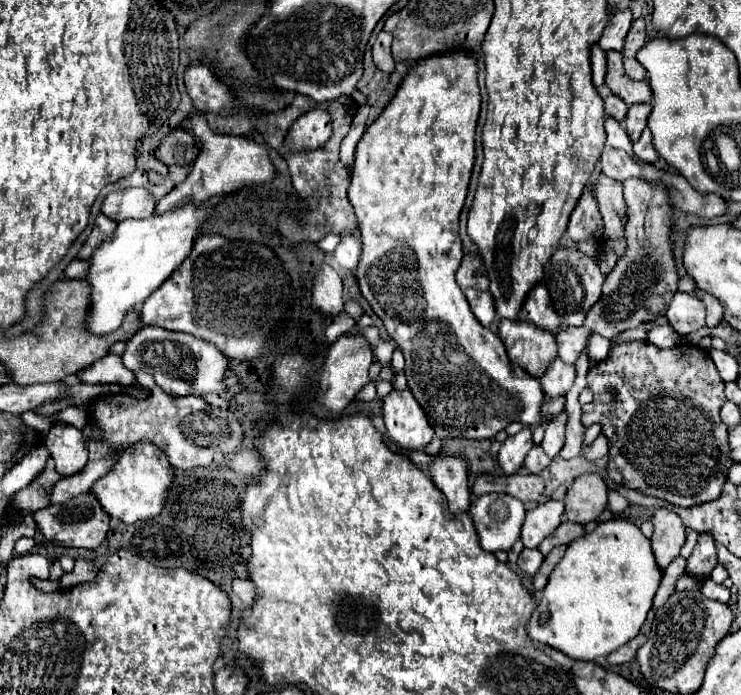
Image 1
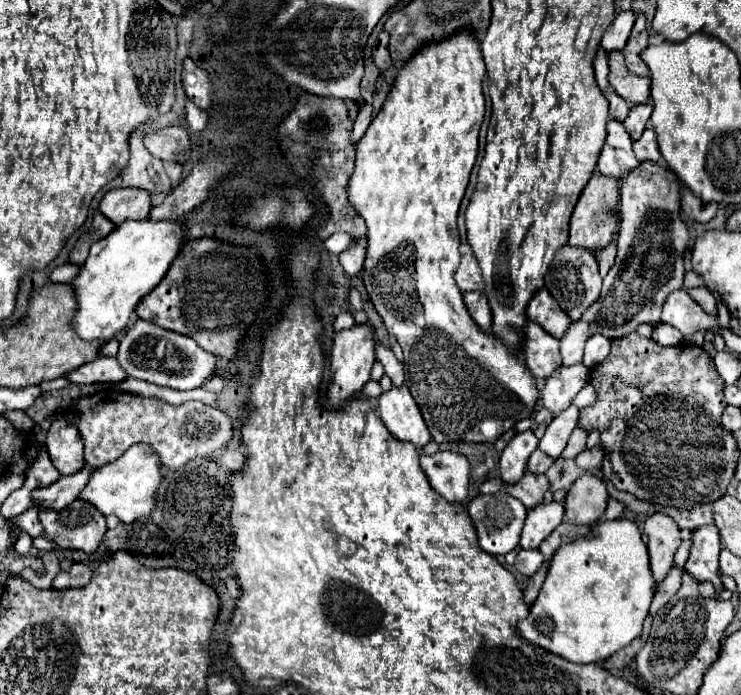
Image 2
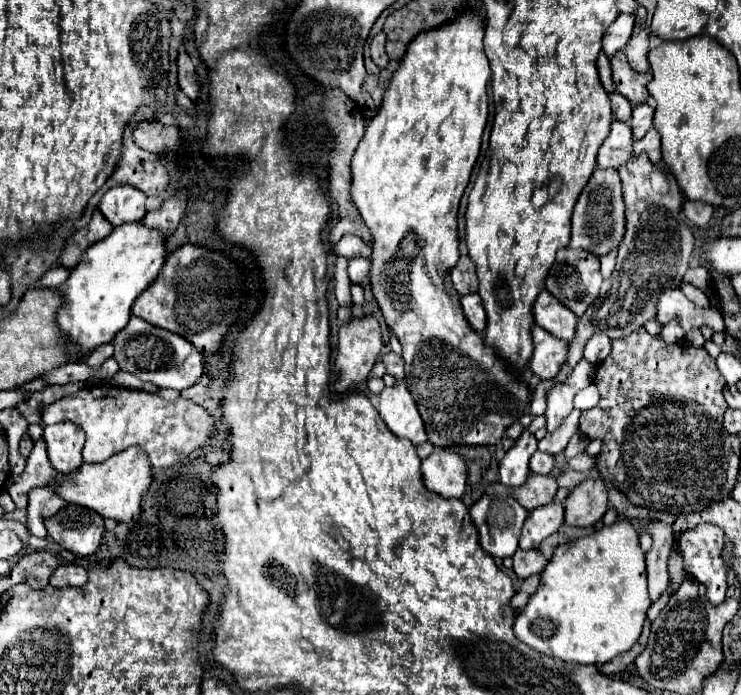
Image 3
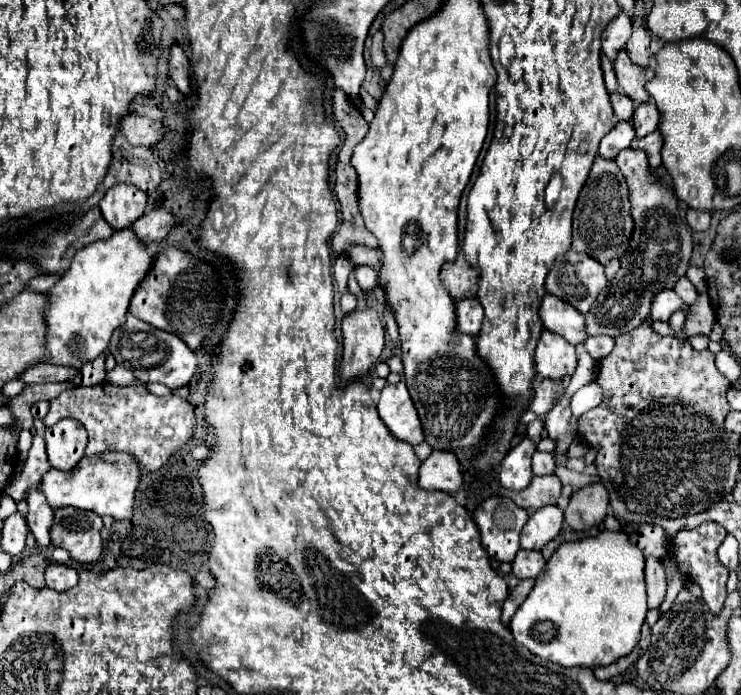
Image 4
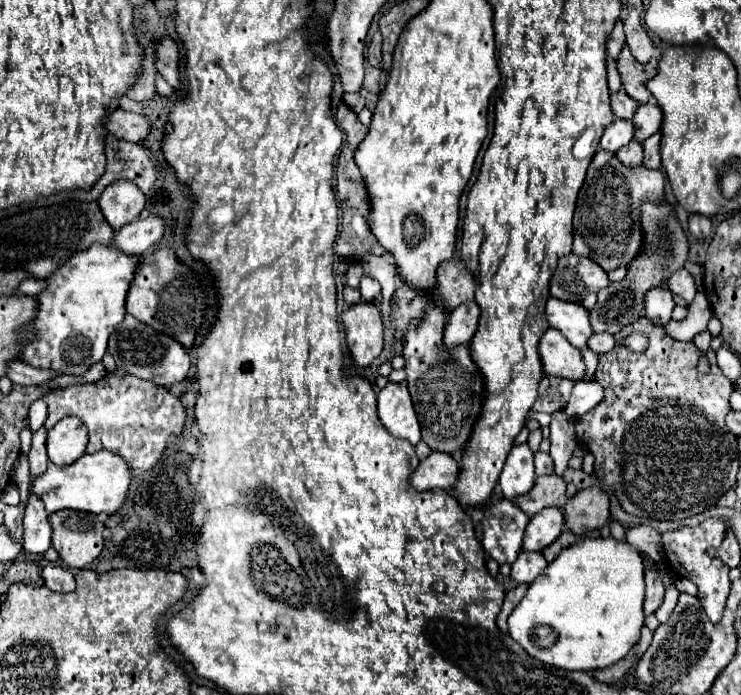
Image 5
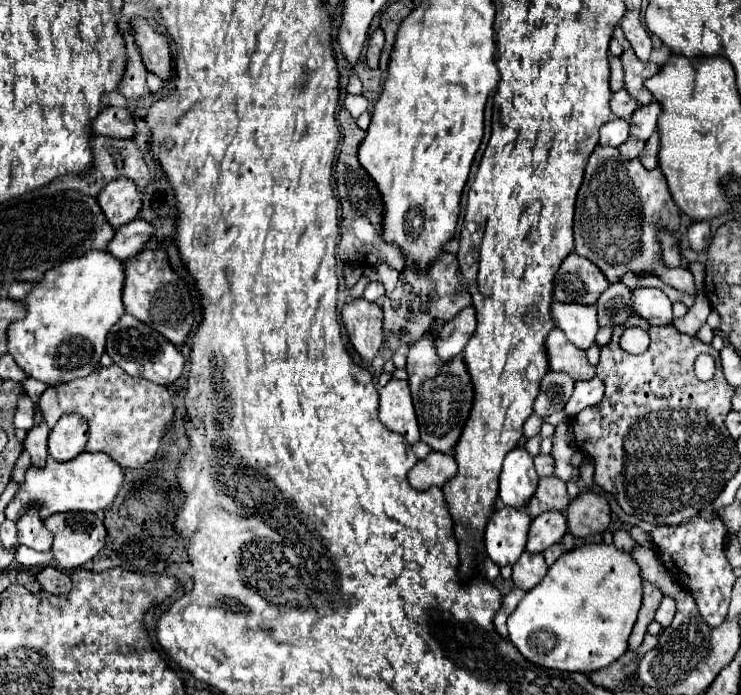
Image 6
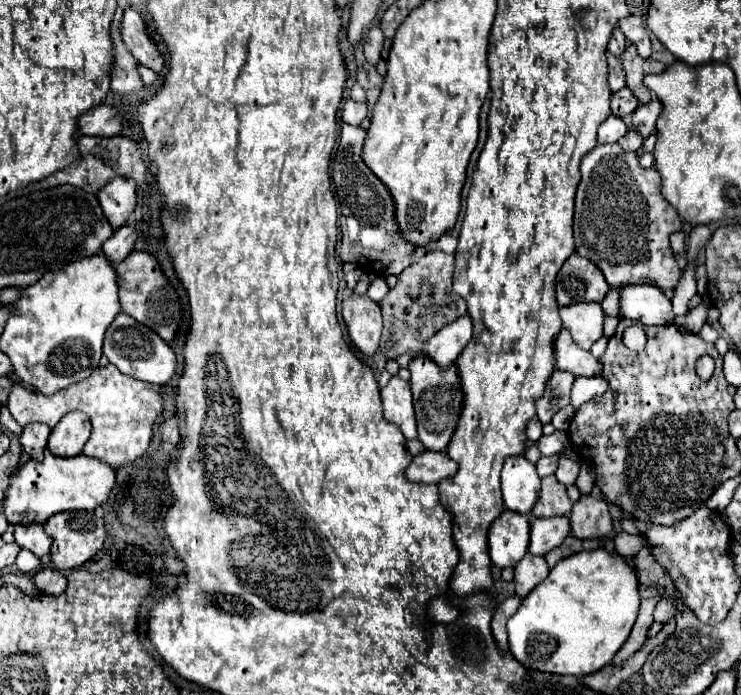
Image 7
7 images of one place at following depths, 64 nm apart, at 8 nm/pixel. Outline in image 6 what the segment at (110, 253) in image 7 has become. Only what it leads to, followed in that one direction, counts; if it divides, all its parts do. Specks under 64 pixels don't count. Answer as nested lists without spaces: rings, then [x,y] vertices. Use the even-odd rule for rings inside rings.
[[[136,218],[116,230],[116,236],[108,244],[108,252],[112,252],[118,260],[128,260],[140,254],[152,236],[154,226],[146,220]]]

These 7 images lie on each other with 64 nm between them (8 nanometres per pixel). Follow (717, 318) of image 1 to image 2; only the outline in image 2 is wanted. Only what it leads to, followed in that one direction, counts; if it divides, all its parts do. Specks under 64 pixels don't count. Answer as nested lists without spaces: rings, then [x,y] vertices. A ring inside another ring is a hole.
[[[692,288],[692,290],[688,290],[688,294],[704,308],[704,312],[708,316],[716,316],[718,314],[718,302],[716,302],[714,294],[708,292],[708,288]]]

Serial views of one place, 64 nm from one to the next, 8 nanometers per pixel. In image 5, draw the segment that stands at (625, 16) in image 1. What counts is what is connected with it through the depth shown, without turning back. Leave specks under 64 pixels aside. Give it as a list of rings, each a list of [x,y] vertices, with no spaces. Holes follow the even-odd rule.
[[[620,18],[616,24],[614,24],[614,30],[608,34],[606,38],[606,54],[612,56],[616,60],[616,56],[620,54],[622,46],[624,46],[624,20]]]

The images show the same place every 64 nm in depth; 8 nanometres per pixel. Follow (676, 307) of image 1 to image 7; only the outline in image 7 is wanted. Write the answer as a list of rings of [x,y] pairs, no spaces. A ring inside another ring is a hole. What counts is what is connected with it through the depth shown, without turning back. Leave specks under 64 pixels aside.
[[[650,284],[624,286],[620,290],[620,308],[624,318],[632,318],[644,326],[662,326],[674,322],[670,298],[660,288]]]

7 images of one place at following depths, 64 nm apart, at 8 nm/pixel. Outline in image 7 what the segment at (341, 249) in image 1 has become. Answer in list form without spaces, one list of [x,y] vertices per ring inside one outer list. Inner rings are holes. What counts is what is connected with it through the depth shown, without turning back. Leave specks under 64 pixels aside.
[[[376,278],[372,284],[370,284],[370,288],[368,288],[368,298],[372,298],[374,302],[380,302],[386,294],[388,294],[388,284],[386,284],[386,280],[384,278]]]

